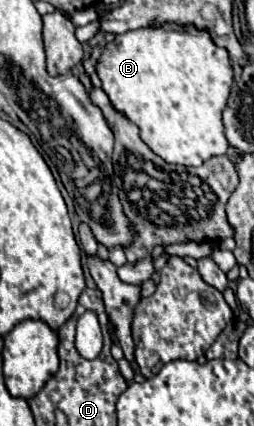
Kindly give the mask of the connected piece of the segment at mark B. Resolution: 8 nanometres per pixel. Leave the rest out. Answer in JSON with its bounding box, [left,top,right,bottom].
[98,25,232,165]

